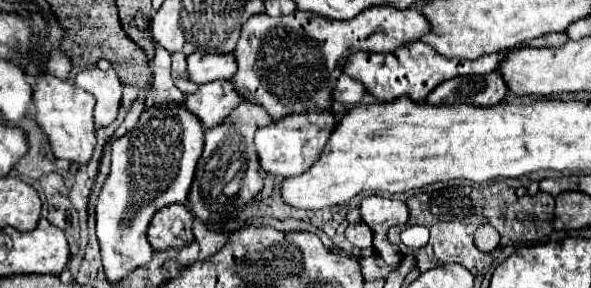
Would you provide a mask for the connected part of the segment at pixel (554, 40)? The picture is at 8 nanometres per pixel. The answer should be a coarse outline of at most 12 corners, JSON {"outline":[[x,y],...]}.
{"outline":[[566,31],[548,33],[524,45],[560,47],[568,41]]}

